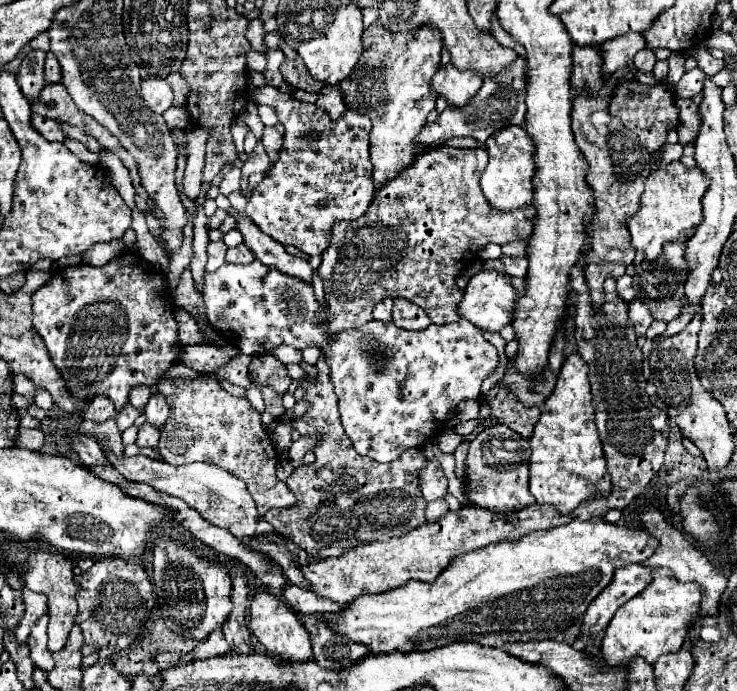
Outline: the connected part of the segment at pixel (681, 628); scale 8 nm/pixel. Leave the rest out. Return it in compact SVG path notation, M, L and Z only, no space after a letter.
M654 569L652 583L642 593L638 593L638 597L632 597L614 613L610 625L604 631L600 647L602 659L616 667L632 661L634 657L642 657L648 659L648 663L654 663L664 653L676 653L686 639L692 619L700 613L702 593L704 591L696 583L676 581L670 569Z

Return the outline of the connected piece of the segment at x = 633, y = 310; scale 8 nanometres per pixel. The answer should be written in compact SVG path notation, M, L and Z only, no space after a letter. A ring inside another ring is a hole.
M636 299L636 301L630 303L630 319L634 323L634 329L636 329L638 337L642 337L646 333L646 329L650 327L650 323L654 321L652 315L650 315L650 311L648 311L648 307L640 299Z

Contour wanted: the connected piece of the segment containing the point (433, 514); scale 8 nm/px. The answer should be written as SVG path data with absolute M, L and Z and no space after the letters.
M446 499L430 501L430 503L428 503L428 507L426 507L426 519L428 519L428 523L438 521L446 511L448 511L448 503L446 503Z

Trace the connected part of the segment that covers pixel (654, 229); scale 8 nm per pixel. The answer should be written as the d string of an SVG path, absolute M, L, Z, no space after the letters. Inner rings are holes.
M672 161L666 167L654 169L646 177L646 189L640 197L640 209L628 217L628 231L632 235L632 247L646 253L652 261L662 253L664 241L684 239L682 231L694 229L702 221L702 195L706 193L710 179L696 167L686 167L680 161Z

